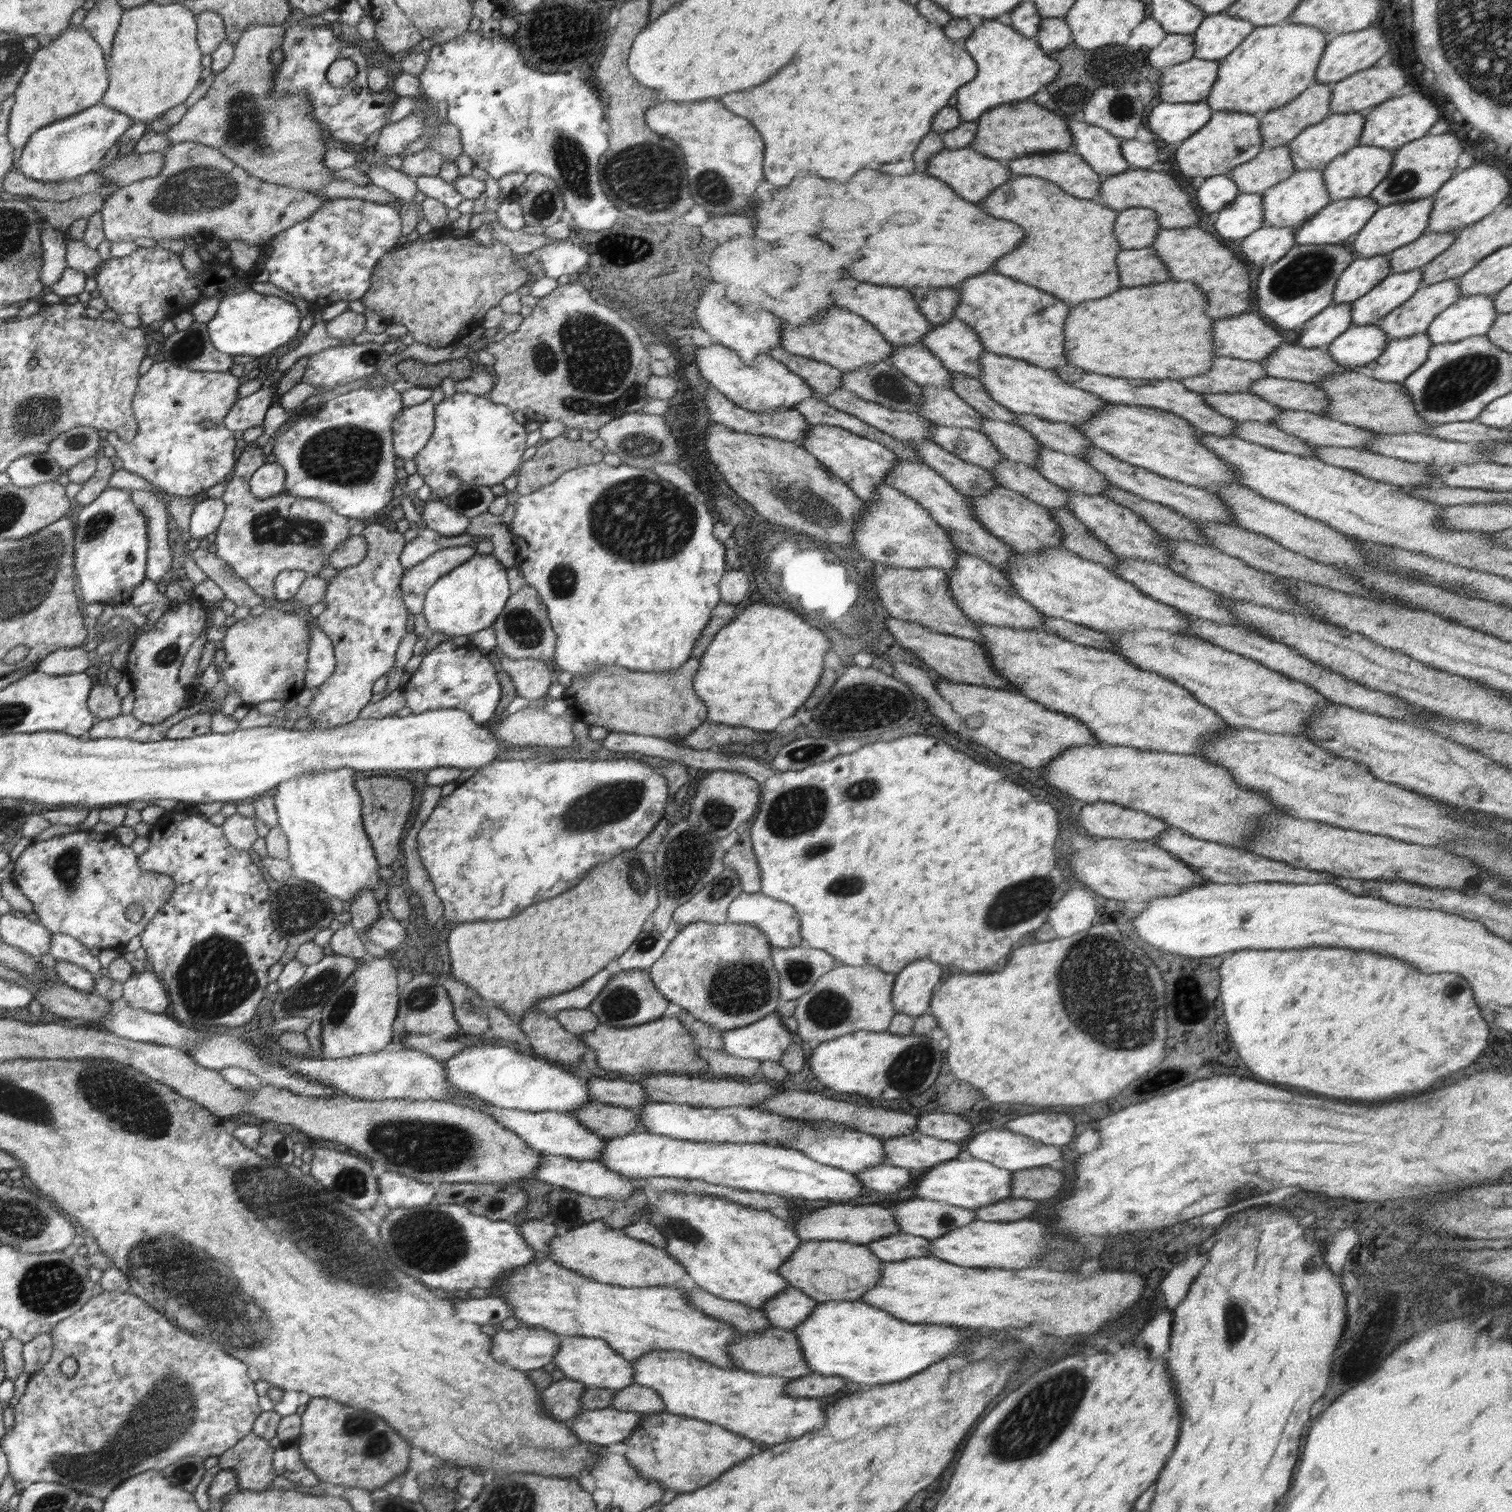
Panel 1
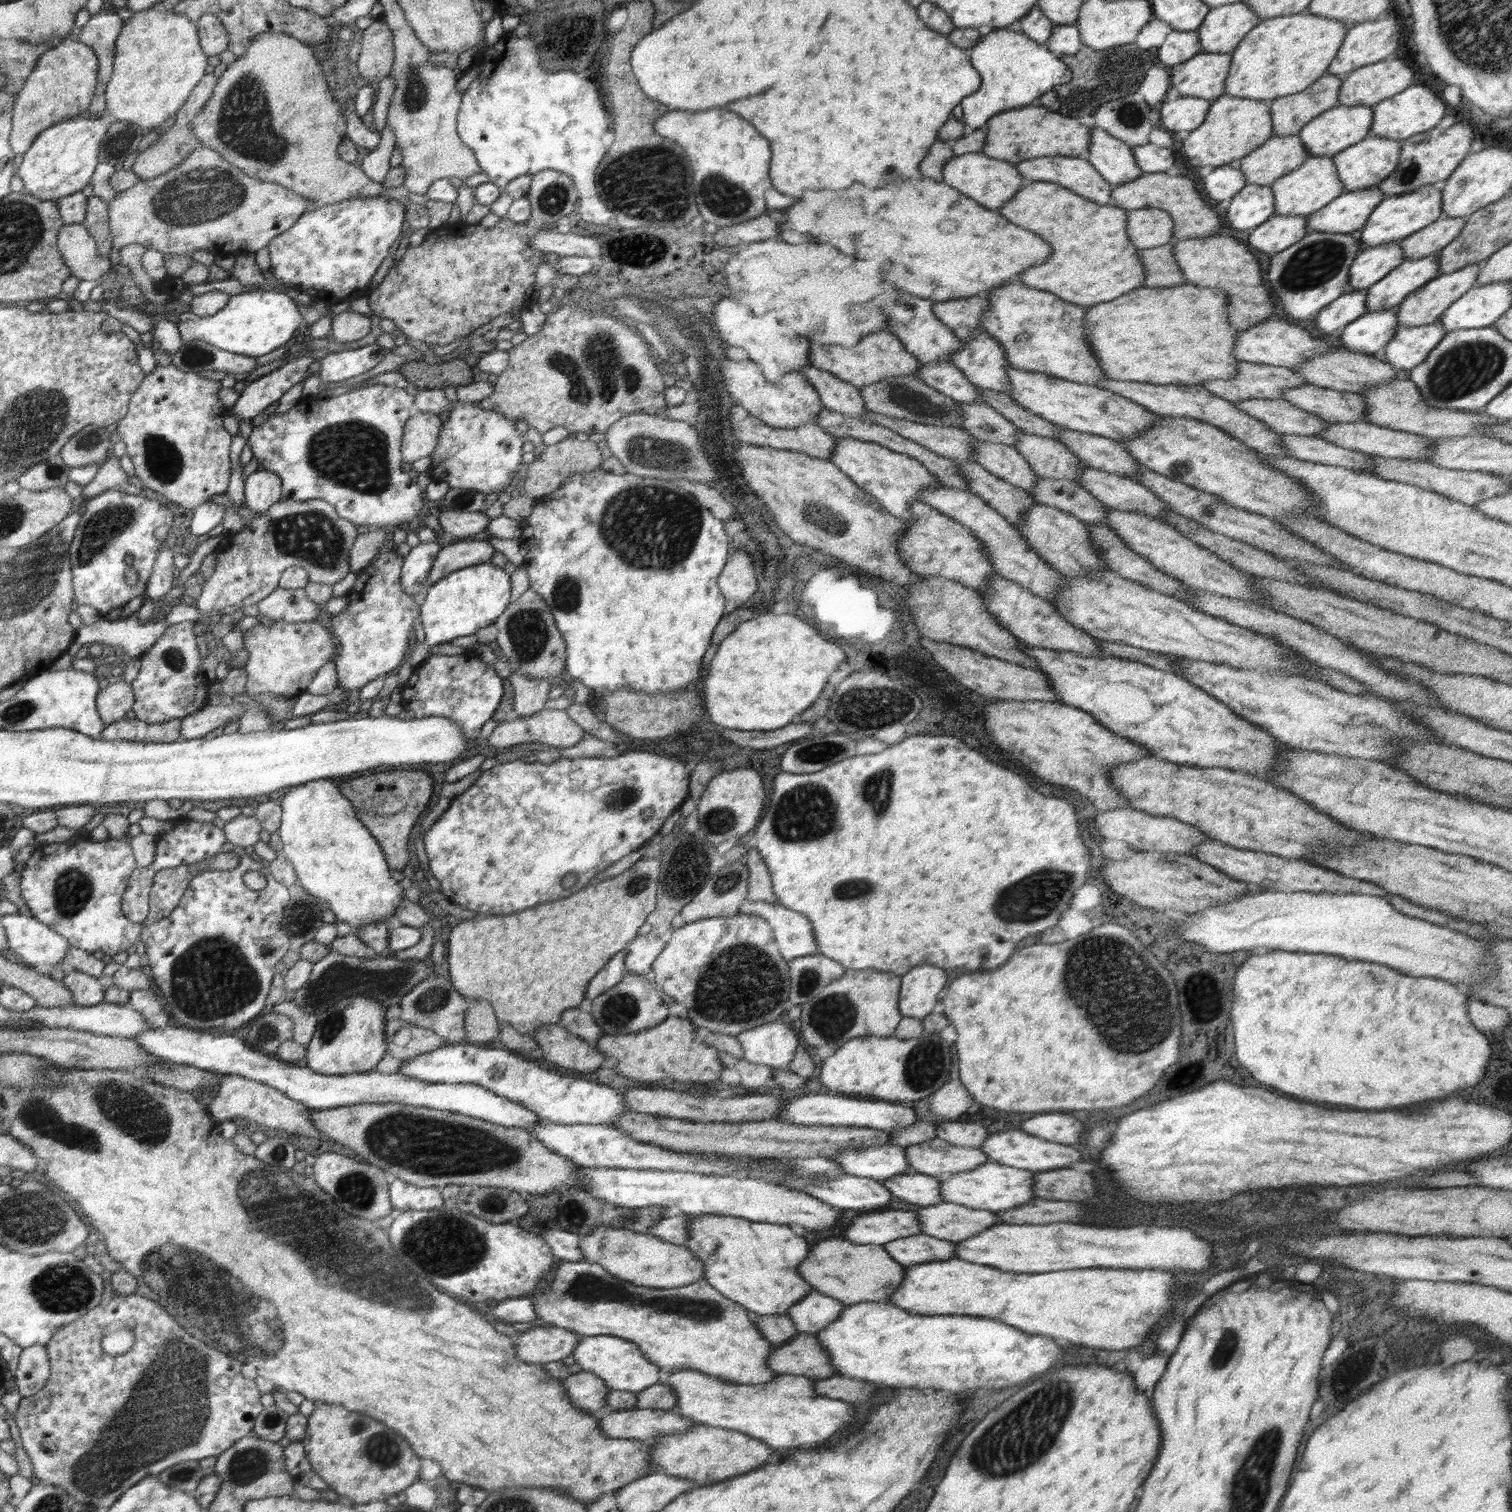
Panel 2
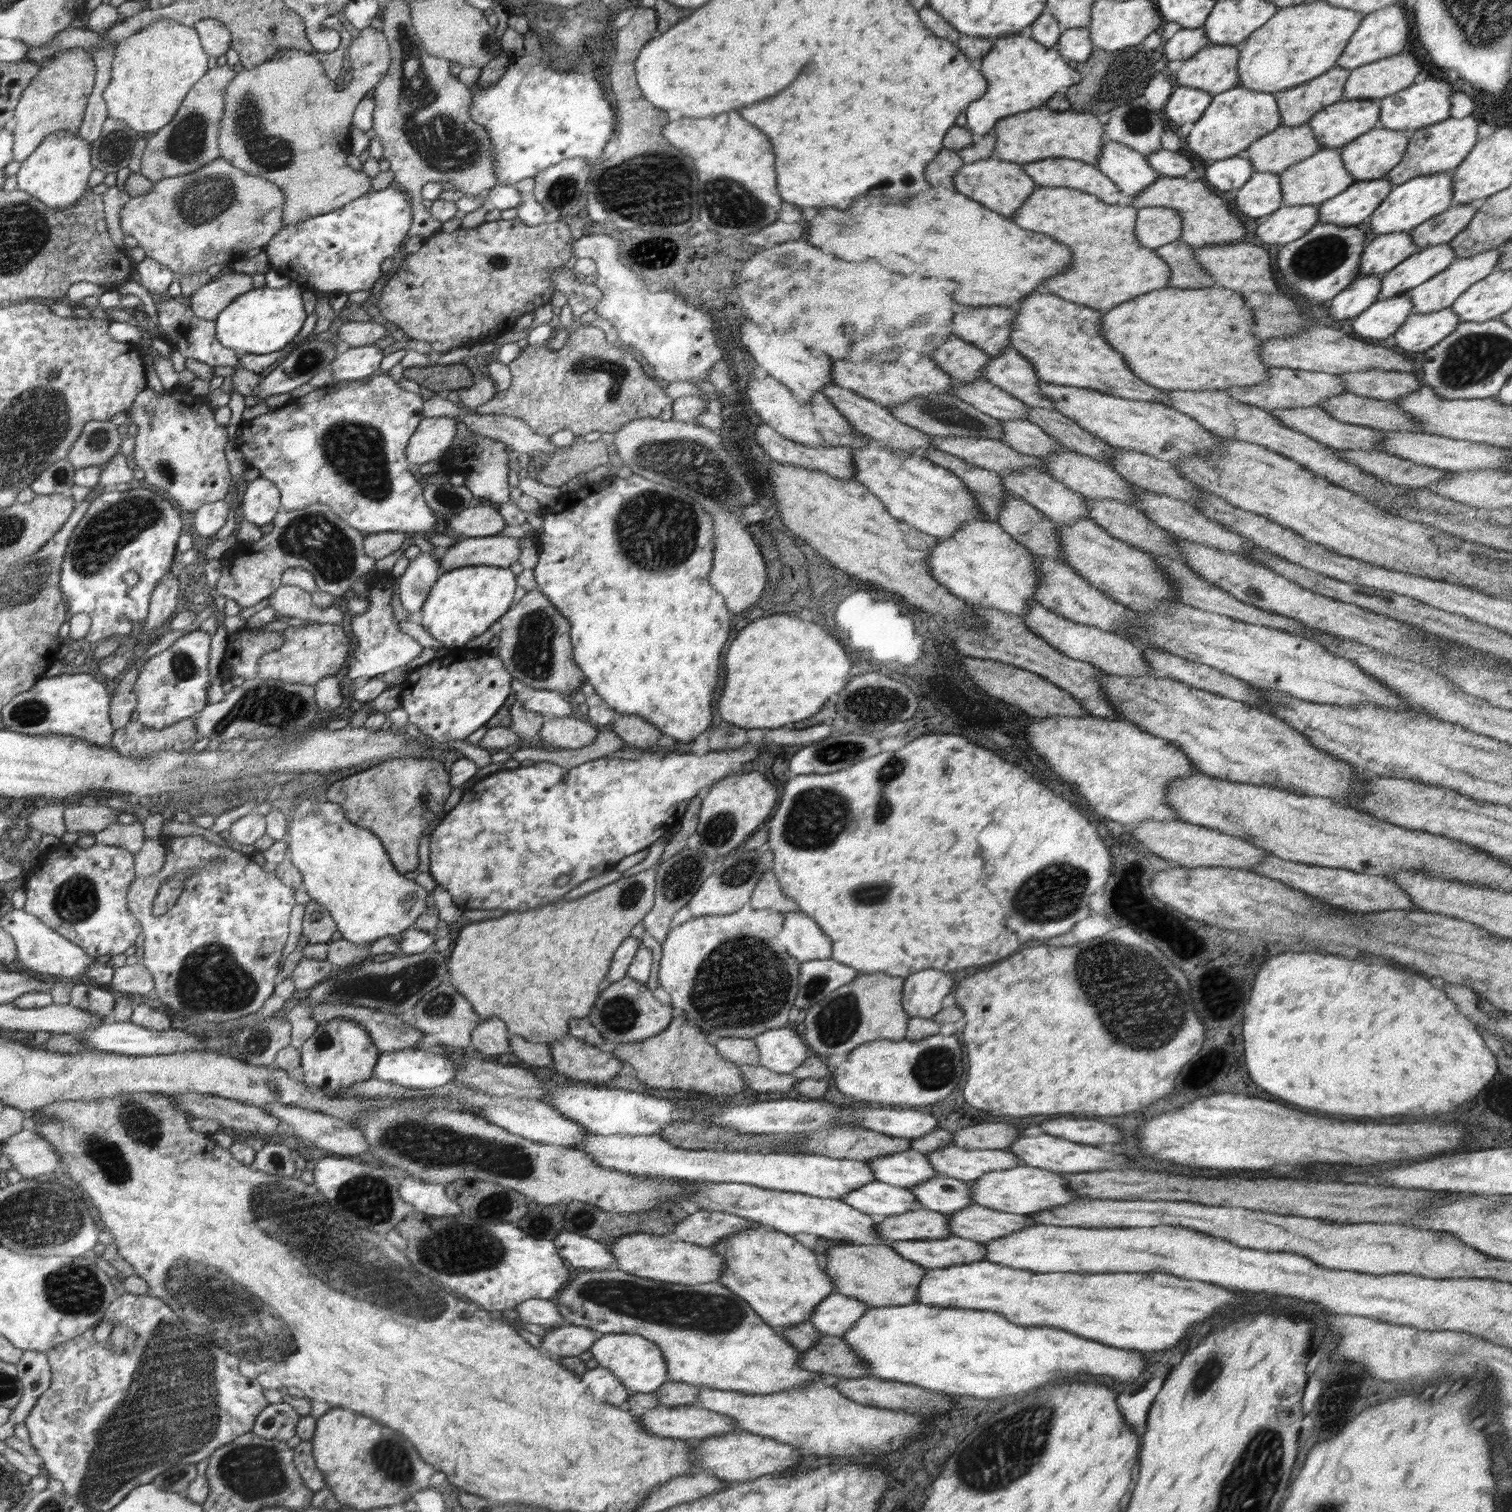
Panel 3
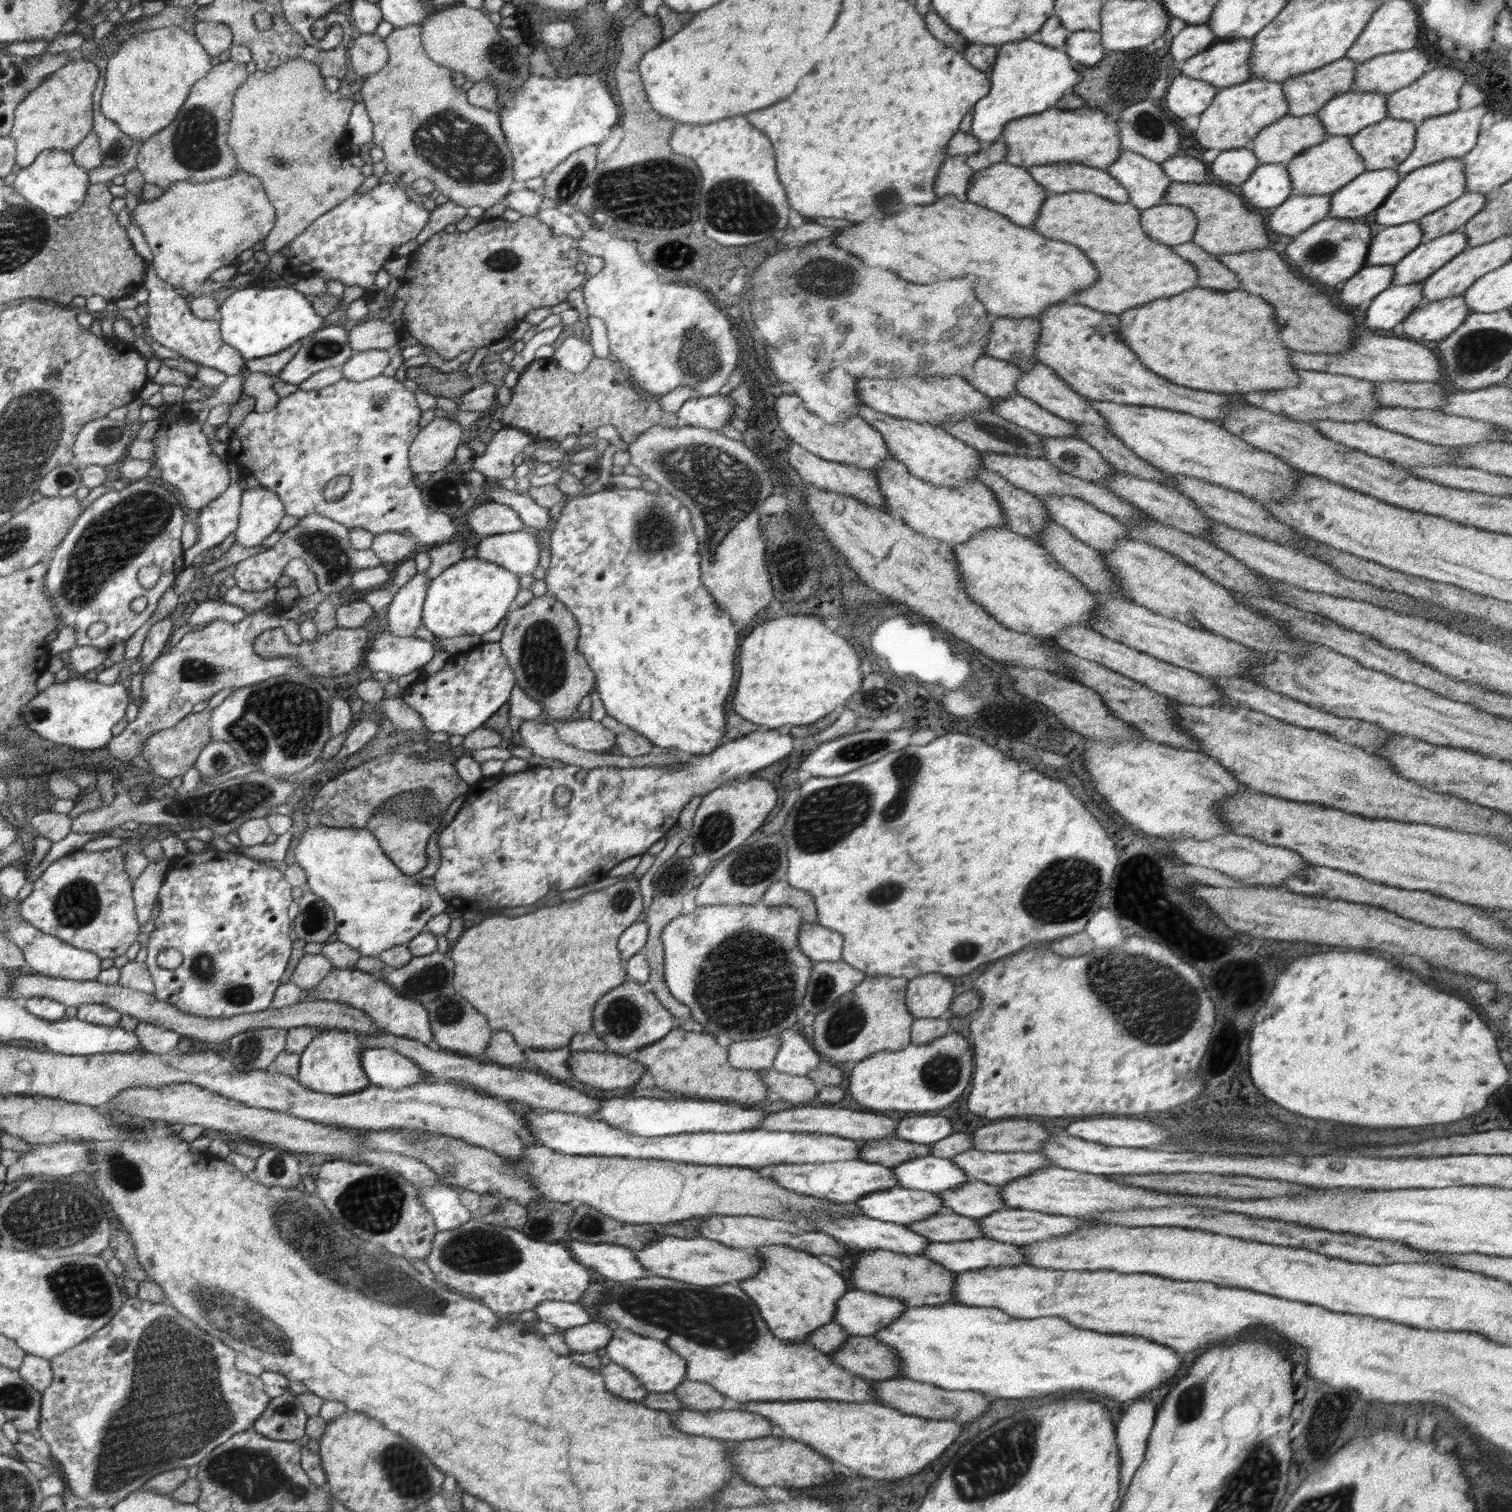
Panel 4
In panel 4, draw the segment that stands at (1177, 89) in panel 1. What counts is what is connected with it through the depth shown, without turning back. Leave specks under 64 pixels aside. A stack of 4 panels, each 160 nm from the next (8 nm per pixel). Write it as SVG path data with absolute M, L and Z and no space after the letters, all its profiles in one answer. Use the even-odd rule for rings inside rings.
M1236 38L1212 44L1186 60L1182 74L1210 83L1216 89L1229 88L1250 80L1252 39Z

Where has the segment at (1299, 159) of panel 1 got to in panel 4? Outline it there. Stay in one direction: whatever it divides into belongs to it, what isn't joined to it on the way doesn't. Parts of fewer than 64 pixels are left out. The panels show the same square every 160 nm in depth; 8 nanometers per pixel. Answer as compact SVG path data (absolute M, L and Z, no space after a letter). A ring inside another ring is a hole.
M1349 91L1329 100L1316 113L1326 136L1352 136L1372 124L1388 118L1388 95Z

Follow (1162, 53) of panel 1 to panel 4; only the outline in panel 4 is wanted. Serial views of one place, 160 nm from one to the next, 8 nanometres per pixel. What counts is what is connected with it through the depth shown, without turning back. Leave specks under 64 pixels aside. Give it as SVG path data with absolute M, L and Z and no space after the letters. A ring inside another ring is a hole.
M1206 23L1186 25L1170 42L1172 60L1186 61L1200 52L1204 52L1214 43L1212 29Z

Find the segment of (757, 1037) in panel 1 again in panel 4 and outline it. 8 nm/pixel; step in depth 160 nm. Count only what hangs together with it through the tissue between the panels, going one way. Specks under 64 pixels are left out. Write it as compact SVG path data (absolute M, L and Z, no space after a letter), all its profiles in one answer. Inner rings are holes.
M788 1030L777 1036L780 1037L782 1044L771 1066L774 1070L796 1076L807 1076L808 1072L822 1062L816 1050L800 1034Z

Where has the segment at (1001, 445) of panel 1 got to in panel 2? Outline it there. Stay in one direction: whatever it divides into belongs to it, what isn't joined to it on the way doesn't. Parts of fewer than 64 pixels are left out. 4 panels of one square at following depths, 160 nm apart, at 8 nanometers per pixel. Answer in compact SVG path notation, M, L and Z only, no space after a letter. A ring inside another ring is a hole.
M1024 432L1017 436L1015 447L1040 477L1066 479L1077 483L1081 470L1088 467L1056 439Z

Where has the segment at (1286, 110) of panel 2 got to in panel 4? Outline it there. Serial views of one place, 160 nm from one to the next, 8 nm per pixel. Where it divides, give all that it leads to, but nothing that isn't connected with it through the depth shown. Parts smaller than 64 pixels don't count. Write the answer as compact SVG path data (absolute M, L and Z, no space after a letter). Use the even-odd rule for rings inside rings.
M1344 57L1326 64L1316 71L1284 81L1282 91L1284 91L1284 99L1288 103L1288 114L1302 117L1306 114L1317 113L1329 100L1351 91L1354 84L1354 74L1356 74L1356 63L1350 58Z

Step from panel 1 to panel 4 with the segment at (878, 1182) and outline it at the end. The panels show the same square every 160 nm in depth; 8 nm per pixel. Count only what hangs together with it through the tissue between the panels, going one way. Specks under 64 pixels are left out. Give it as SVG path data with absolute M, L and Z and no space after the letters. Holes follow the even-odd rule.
M970 1180L937 1195L946 1211L970 1218L979 1219L988 1213L1008 1209L1001 1198L1001 1187L982 1181Z

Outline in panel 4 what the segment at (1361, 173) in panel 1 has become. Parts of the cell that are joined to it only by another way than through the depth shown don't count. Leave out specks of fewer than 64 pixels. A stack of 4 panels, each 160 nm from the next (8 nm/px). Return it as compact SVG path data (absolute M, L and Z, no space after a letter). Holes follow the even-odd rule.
M1388 117L1352 135L1350 144L1364 161L1366 171L1395 169L1410 156L1416 132L1412 122Z

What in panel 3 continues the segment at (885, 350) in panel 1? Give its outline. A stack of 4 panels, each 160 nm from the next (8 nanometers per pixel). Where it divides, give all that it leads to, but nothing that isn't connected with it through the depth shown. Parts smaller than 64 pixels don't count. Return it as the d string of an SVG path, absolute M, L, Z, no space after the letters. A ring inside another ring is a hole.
M916 352L905 353L895 361L847 361L832 357L831 380L835 385L854 391L867 399L875 400L882 407L890 408L914 397L925 397L936 393L952 394L955 383L932 359Z

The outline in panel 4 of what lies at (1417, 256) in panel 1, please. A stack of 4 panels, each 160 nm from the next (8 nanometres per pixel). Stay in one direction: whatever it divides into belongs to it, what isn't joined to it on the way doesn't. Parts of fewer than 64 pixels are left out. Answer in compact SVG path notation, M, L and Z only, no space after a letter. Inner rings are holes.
M1468 193L1456 198L1454 202L1423 216L1420 225L1422 242L1430 242L1439 236L1461 229L1475 214L1486 205L1484 193Z

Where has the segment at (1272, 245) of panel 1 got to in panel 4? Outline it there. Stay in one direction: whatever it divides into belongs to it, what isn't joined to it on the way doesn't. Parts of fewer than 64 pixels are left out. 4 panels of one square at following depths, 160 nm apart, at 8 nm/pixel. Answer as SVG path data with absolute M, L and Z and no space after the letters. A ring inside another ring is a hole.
M1330 195L1290 196L1269 216L1268 226L1272 232L1295 237L1325 219L1331 204Z

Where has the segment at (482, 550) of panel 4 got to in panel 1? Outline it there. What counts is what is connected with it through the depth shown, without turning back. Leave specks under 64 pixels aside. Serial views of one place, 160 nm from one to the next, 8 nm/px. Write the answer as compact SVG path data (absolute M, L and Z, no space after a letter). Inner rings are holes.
M449 547L422 560L420 564L406 570L403 582L399 585L403 601L414 616L423 612L427 590L442 576L458 568L460 564L468 562L472 556L478 554L476 548Z

